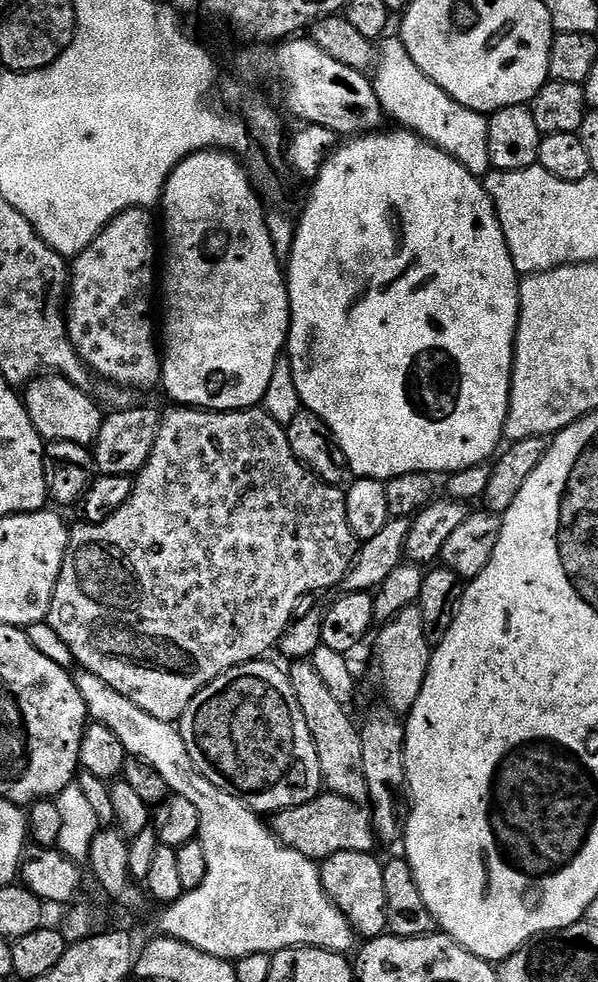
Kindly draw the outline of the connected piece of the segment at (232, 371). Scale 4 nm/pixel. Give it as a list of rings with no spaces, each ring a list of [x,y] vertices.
[[[201,150],[195,152],[193,156],[187,156],[186,159],[177,166],[170,174],[170,178],[164,187],[164,195],[160,197],[158,212],[164,215],[164,236],[162,232],[162,248],[168,251],[168,269],[165,270],[164,276],[162,272],[162,288],[164,284],[164,324],[162,320],[162,388],[168,391],[168,396],[180,406],[190,408],[202,408],[210,412],[239,412],[245,408],[255,408],[263,401],[266,394],[266,386],[270,386],[270,378],[274,375],[274,366],[278,362],[278,358],[285,351],[288,342],[288,325],[292,322],[292,303],[288,301],[288,282],[286,272],[280,266],[278,260],[274,258],[273,243],[270,242],[270,231],[267,230],[266,208],[263,208],[262,197],[255,189],[252,188],[251,182],[248,180],[248,174],[245,172],[243,163],[233,153],[227,150]]]

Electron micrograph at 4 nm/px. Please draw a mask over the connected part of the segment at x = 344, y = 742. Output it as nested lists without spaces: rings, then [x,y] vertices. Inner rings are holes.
[[[296,662],[287,669],[290,686],[294,686],[294,698],[302,706],[302,718],[310,726],[310,738],[318,750],[318,766],[324,779],[323,787],[331,795],[344,796],[347,800],[363,801],[370,789],[366,783],[366,774],[362,771],[362,738],[358,724],[348,717],[349,709],[330,694],[322,676],[314,670],[311,662]]]

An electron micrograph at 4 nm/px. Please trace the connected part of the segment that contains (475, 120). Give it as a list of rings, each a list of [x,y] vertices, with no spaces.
[[[403,42],[396,44],[396,52],[379,53],[375,72],[376,76],[371,77],[372,85],[389,121],[397,120],[401,129],[420,136],[435,148],[450,154],[458,162],[462,162],[462,166],[466,166],[470,174],[483,178],[493,171],[490,162],[488,116],[454,102],[454,98],[450,98],[446,90],[442,90],[430,78],[426,78],[426,74],[418,70],[414,58],[410,58]]]

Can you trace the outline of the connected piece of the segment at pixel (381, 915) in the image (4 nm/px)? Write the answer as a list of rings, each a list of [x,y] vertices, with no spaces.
[[[339,852],[326,858],[319,865],[320,881],[326,894],[337,910],[350,922],[357,937],[370,941],[375,936],[383,936],[388,932],[386,922],[386,882],[384,881],[384,864],[375,860],[372,852]]]

